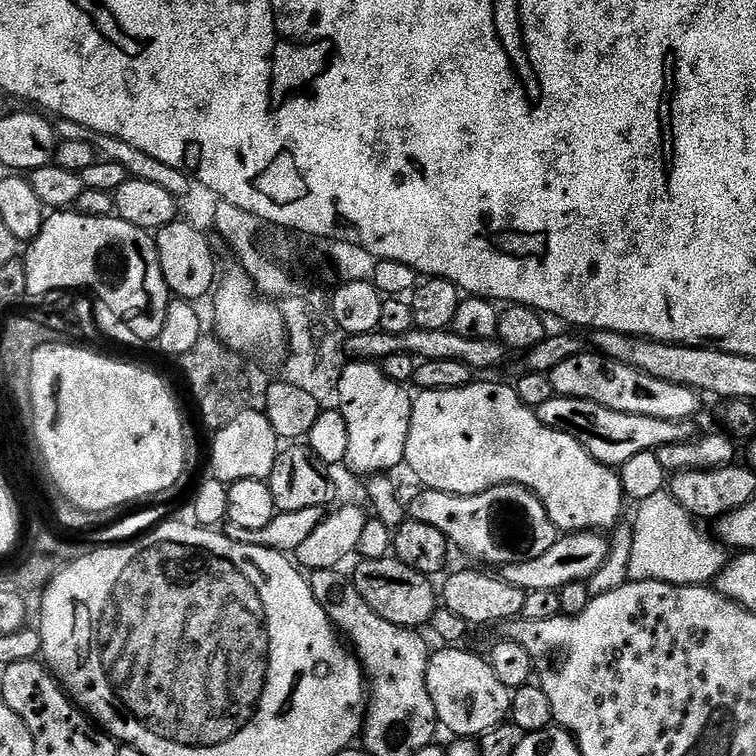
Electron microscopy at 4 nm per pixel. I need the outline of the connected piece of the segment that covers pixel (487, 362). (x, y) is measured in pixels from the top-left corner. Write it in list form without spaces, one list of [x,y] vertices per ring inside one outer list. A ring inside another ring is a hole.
[[[416,328],[411,332],[402,334],[386,334],[379,330],[370,334],[358,334],[347,337],[346,348],[351,355],[356,358],[363,358],[373,362],[382,362],[390,354],[407,352],[415,354],[420,360],[437,360],[443,358],[449,362],[466,362],[477,373],[484,372],[487,368],[496,368],[504,360],[506,349],[499,339],[483,340],[482,338],[462,338],[462,334],[449,329],[442,330],[422,330]]]

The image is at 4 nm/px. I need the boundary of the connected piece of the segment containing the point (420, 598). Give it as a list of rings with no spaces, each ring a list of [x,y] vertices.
[[[398,559],[359,561],[356,568],[354,583],[358,594],[366,598],[370,610],[374,614],[382,614],[386,622],[394,622],[394,626],[402,626],[413,630],[420,630],[431,625],[432,616],[438,607],[438,588],[431,579],[423,576],[418,570],[406,566]]]

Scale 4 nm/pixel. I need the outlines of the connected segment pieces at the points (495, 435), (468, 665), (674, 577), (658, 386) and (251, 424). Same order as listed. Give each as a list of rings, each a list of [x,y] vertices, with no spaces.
[[[473,382],[458,390],[417,391],[412,402],[412,417],[410,418],[410,430],[406,438],[404,464],[424,483],[421,485],[425,489],[433,488],[434,490],[442,490],[459,496],[477,496],[494,486],[520,484],[523,488],[529,488],[540,499],[542,506],[546,506],[546,514],[550,514],[550,522],[554,522],[554,526],[564,534],[608,530],[604,528],[612,528],[619,522],[620,515],[624,512],[624,504],[626,505],[626,497],[620,485],[619,475],[609,465],[598,463],[579,442],[574,438],[570,438],[570,434],[562,434],[558,430],[550,430],[550,426],[542,426],[542,422],[536,416],[535,411],[528,408],[522,402],[522,398],[518,398],[516,389],[511,383],[479,384],[479,382]]]
[[[460,646],[441,649],[441,652],[433,651],[429,655],[426,674],[437,721],[443,727],[445,724],[456,738],[479,738],[491,728],[505,723],[512,711],[512,692],[498,682],[498,674],[494,674],[487,659],[483,655],[463,652],[465,649]]]
[[[665,490],[639,501],[635,508],[636,521],[632,524],[632,545],[628,548],[629,581],[708,586],[728,565],[729,553],[709,533],[708,537],[700,529],[703,527],[689,512],[678,506],[671,491]]]
[[[592,350],[554,366],[550,375],[557,396],[582,398],[622,414],[638,414],[646,418],[690,420],[699,417],[701,393],[686,386],[674,386],[674,382],[662,382],[662,378],[650,378],[650,374],[642,374],[642,370],[634,370]]]
[[[251,406],[245,407],[232,422],[216,430],[212,438],[211,475],[227,485],[243,480],[267,481],[282,451],[280,435],[274,426],[270,426],[270,418],[262,410],[256,409],[255,412]]]

